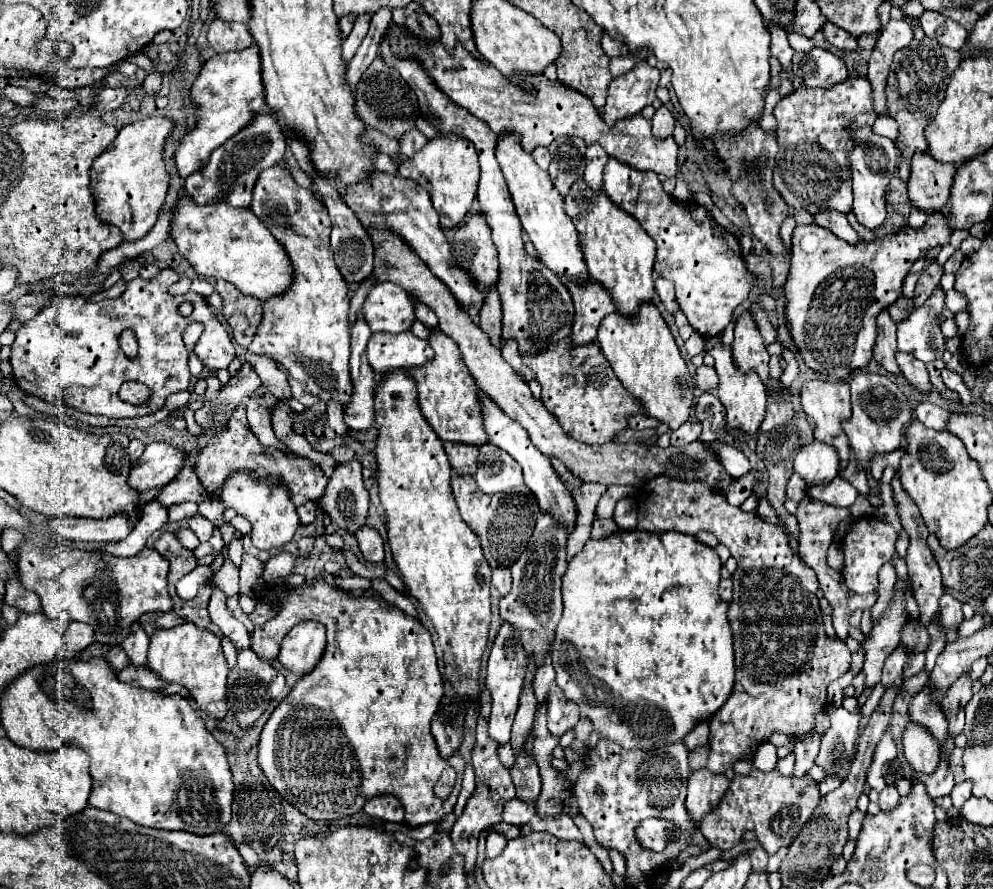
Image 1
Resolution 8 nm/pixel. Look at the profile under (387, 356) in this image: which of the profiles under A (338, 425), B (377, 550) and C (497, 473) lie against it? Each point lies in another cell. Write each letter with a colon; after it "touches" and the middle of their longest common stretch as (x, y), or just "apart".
A: apart
B: apart
C: apart

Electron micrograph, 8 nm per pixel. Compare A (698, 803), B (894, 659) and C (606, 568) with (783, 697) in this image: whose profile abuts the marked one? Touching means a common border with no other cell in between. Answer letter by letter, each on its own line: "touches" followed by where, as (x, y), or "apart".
A: touches (713, 772)
B: apart
C: touches (733, 659)

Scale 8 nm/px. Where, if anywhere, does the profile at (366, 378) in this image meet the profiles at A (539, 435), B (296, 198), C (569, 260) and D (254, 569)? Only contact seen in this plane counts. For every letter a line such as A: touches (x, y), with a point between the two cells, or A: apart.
A: touches (356, 318)
B: touches (349, 367)
C: apart
D: apart

